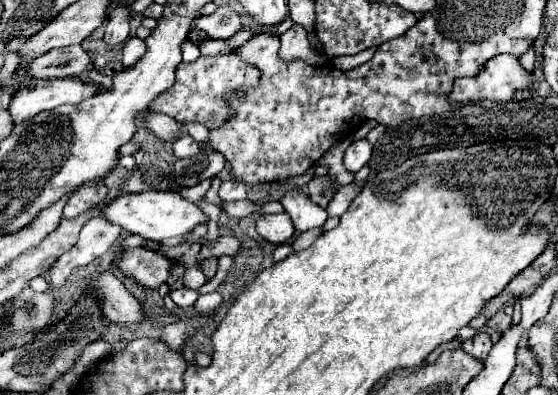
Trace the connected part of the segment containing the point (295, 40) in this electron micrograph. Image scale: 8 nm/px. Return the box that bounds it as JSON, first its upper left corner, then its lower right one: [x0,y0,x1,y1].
[280,24,324,66]

